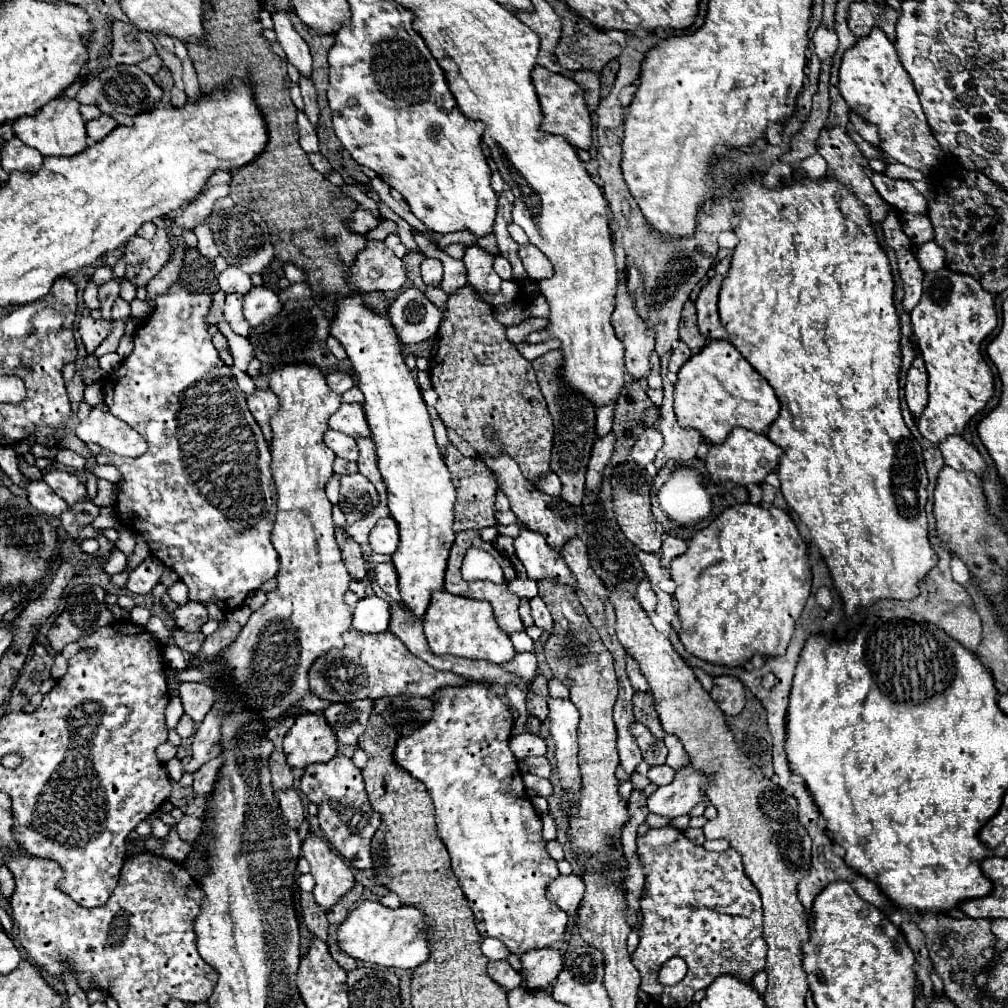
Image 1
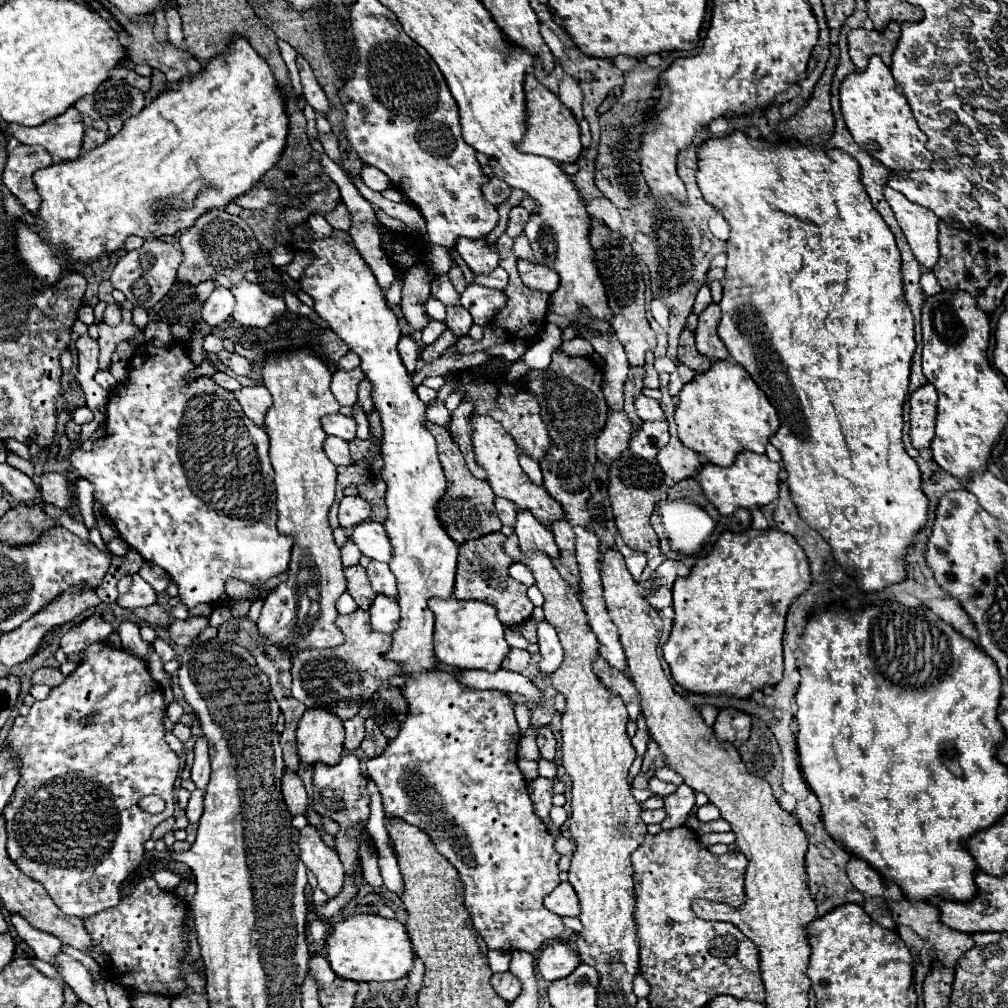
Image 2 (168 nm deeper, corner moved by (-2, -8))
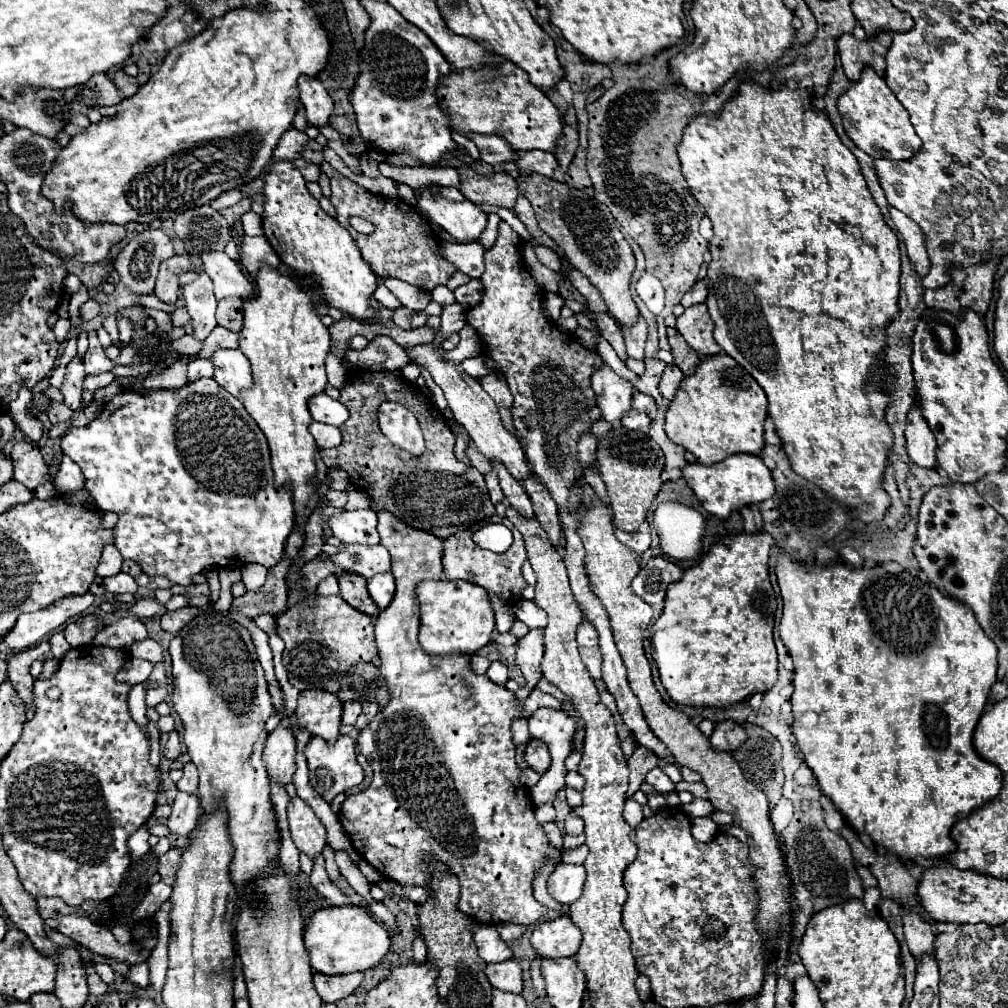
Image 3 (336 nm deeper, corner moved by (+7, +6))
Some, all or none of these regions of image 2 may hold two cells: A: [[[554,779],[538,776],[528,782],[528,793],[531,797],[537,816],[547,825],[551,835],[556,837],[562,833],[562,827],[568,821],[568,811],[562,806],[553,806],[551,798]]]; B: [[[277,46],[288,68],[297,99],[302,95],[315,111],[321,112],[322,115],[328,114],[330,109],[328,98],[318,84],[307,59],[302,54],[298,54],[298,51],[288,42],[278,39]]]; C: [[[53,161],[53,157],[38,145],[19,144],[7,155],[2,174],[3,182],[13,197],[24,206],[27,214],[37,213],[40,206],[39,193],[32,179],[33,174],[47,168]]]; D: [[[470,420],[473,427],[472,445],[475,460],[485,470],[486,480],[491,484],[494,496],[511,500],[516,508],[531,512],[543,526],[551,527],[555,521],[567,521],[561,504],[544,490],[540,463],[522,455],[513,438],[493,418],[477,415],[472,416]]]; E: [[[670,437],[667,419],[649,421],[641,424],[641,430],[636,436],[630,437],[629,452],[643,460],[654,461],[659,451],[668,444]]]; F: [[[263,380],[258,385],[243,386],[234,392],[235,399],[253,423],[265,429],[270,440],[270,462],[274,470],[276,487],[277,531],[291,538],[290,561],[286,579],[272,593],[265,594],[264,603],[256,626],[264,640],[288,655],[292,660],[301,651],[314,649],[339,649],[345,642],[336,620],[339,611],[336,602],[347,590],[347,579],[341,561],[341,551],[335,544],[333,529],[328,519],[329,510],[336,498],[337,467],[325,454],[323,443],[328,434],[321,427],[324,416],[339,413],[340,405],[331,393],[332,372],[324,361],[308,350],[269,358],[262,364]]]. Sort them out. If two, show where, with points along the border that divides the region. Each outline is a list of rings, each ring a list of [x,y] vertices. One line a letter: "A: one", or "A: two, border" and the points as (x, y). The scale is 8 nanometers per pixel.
A: two, border (553, 806), (548, 813), (550, 821), (561, 829)
B: two, border (297, 52), (295, 63), (302, 94)
C: one
D: two, border (519, 452), (517, 458), (520, 468), (531, 481), (543, 488)
E: one
F: two, border (261, 383), (272, 399), (264, 415), (264, 427)

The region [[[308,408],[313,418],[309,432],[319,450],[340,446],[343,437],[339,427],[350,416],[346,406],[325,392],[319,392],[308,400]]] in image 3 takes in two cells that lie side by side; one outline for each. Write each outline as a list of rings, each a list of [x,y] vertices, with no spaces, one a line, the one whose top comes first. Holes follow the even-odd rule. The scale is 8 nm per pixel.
[[[325,392],[312,395],[308,400],[308,408],[313,421],[336,427],[342,426],[342,423],[350,416],[346,406],[342,405],[340,401],[330,398]]]
[[[312,421],[309,426],[309,432],[314,437],[319,450],[340,446],[343,440],[339,427],[324,424],[323,422]]]

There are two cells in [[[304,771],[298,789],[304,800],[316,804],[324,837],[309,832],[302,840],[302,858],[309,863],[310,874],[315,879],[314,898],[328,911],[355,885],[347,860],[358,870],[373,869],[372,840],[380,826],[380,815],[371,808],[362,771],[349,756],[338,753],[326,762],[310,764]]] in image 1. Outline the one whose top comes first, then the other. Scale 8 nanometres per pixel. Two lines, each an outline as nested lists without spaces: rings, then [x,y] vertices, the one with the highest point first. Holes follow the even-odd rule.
[[[339,753],[326,762],[310,764],[304,771],[298,789],[304,800],[316,804],[319,810],[316,816],[324,839],[356,869],[371,871],[372,840],[380,826],[380,815],[371,808],[362,771],[352,758]]]
[[[312,832],[302,840],[302,858],[307,860],[310,874],[315,879],[313,894],[325,911],[337,904],[341,896],[355,885],[354,873],[346,860],[332,849],[332,844]]]

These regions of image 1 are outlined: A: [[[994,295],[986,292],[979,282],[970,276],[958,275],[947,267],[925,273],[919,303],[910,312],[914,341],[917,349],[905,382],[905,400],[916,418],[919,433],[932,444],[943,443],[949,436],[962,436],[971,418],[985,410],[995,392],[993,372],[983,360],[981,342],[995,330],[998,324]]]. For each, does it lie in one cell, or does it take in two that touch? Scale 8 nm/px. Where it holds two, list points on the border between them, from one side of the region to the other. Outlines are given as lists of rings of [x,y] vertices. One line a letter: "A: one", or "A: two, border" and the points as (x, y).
A: two, border (917, 348), (926, 369), (928, 384), (926, 406), (916, 419)

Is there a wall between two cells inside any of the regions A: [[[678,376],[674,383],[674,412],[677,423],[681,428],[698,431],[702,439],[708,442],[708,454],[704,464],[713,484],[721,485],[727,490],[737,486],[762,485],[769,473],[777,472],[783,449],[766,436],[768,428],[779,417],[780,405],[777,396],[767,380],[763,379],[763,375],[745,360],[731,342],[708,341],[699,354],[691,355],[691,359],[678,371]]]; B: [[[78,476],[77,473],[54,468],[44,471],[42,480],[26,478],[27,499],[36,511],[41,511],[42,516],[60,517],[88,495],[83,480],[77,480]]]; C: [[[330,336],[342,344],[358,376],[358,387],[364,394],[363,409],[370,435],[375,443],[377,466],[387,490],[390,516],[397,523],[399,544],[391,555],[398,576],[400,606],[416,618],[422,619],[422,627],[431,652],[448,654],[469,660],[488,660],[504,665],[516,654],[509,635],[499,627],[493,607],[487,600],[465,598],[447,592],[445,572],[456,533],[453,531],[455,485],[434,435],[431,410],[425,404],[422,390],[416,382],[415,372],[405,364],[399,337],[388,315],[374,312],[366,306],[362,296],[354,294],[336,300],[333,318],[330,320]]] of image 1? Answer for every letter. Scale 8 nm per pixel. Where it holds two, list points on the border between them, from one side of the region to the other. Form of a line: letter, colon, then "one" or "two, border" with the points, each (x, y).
A: two, border (765, 433), (757, 433), (737, 426), (721, 443), (708, 443)
B: two, border (42, 479), (55, 493), (69, 507)
C: two, border (443, 590), (436, 590), (430, 596), (422, 618)

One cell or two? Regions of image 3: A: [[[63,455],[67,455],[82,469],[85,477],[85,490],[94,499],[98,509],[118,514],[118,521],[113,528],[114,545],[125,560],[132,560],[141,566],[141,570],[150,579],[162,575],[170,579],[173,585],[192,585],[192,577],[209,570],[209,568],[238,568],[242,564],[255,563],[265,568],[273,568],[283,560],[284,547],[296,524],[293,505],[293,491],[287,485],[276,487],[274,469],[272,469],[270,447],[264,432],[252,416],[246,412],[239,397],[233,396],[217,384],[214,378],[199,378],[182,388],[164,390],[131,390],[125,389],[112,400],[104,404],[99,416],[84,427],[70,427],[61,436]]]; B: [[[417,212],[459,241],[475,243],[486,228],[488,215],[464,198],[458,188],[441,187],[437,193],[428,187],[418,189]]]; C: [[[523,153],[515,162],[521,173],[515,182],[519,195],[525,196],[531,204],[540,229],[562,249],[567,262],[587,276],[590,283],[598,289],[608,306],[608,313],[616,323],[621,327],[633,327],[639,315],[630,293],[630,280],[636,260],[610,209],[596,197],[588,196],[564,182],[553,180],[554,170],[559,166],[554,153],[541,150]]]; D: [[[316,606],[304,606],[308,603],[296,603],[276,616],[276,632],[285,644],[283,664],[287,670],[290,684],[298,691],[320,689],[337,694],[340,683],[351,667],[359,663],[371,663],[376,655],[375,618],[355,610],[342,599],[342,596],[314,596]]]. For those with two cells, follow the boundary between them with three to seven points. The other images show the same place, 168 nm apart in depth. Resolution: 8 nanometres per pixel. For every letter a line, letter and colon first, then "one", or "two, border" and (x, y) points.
A: one
B: one
C: two, border (521, 173), (536, 172), (551, 177)
D: one

